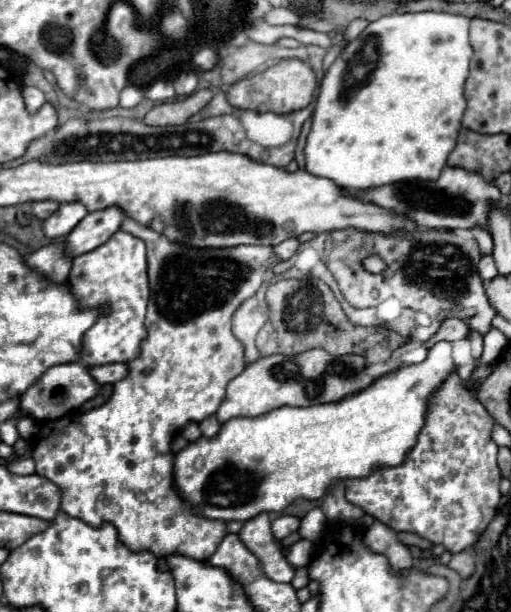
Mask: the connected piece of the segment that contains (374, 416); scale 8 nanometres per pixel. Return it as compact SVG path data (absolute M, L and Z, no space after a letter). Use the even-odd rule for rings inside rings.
M437 342L429 348L427 358L419 364L399 366L377 380L365 390L349 394L339 402L315 404L307 408L279 406L269 414L247 418L231 418L221 424L221 430L213 438L199 438L175 456L175 484L181 496L193 506L195 514L209 516L213 520L251 520L261 512L281 512L297 498L317 500L335 480L367 478L377 468L399 466L407 452L417 444L417 436L425 424L425 412L431 396L455 372L451 342ZM203 458L203 466L195 468L195 460Z

